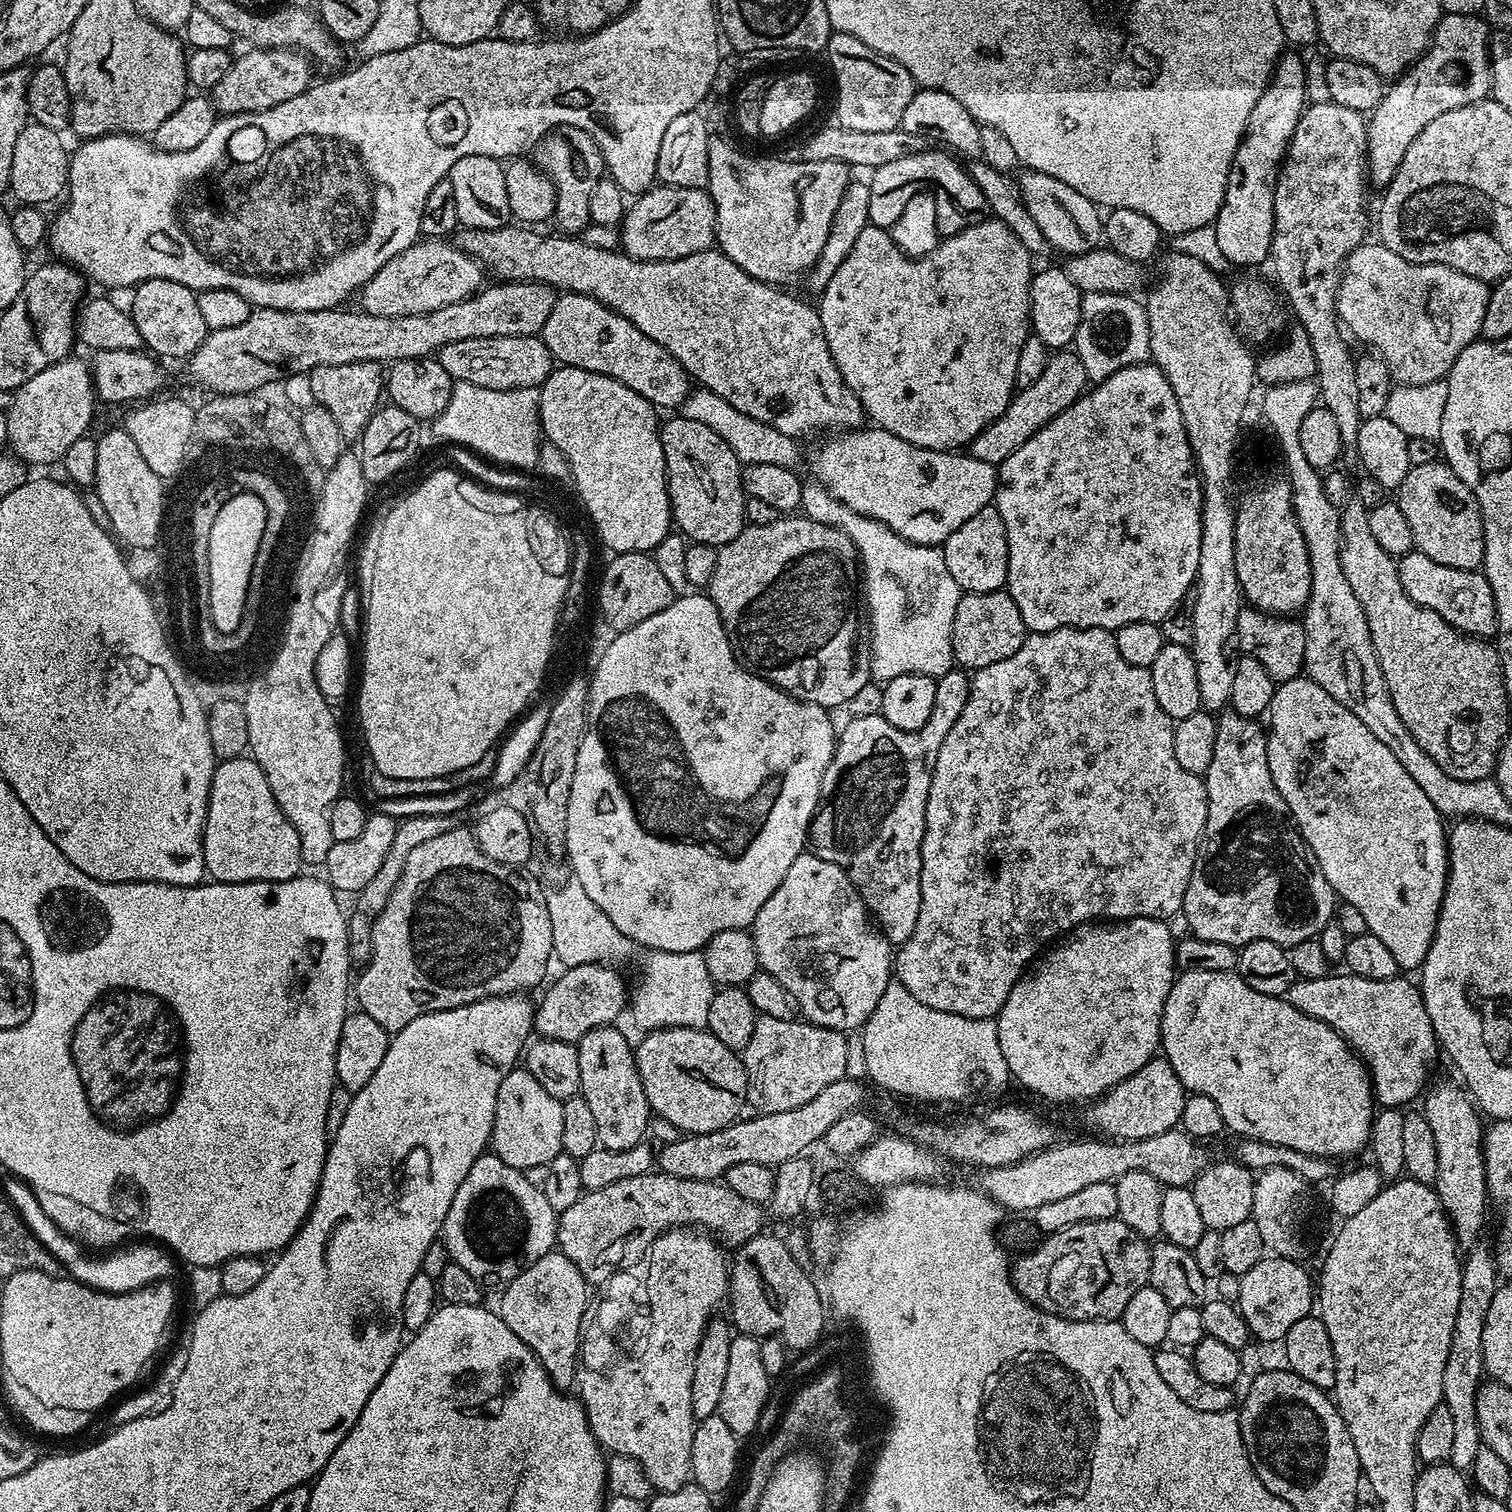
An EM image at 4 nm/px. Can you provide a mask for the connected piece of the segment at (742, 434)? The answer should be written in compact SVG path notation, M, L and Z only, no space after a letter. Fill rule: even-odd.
M700 386L689 391L682 405L682 414L690 418L690 422L702 422L702 426L710 426L710 430L714 430L714 434L718 434L718 438L722 438L722 442L726 442L730 450L734 450L741 465L763 462L792 468L800 456L796 449L797 441L793 437L782 434L782 430L774 430L772 424L750 418L750 414L742 414L742 410L734 410L734 406L726 402L726 398L718 398L718 394L714 394L709 388Z

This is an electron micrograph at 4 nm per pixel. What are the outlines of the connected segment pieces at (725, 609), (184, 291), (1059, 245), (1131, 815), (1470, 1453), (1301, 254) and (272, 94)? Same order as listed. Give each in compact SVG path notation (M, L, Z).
M788 514L777 518L769 524L748 524L730 542L719 545L718 566L714 566L714 578L708 583L706 594L714 602L718 614L722 618L722 626L726 630L726 638L730 642L730 650L734 658L748 672L758 678L770 682L783 692L789 692L795 700L804 700L807 704L817 704L829 710L843 709L850 697L870 682L870 668L867 663L856 664L852 651L856 648L856 600L858 604L858 557L856 547L846 534L838 529L826 526L822 522L814 522L803 514Z
M150 278L136 285L131 296L132 321L138 326L141 345L149 353L184 362L202 346L210 330L206 318L202 318L202 310L198 310L198 295L193 289L170 278Z
M1025 169L1019 173L1019 176L1018 188L1021 200L1027 206L1034 222L1038 223L1038 228L1042 230L1049 247L1060 250L1064 256L1069 256L1089 252L1101 243L1103 239L1102 214L1092 200L1052 175Z
M1059 628L1059 629L1058 629L1058 630L1050 630L1050 631L1049 631L1049 632L1034 632L1034 633L1031 633L1031 634L1028 634L1028 635L1025 635L1025 638L1024 638L1024 641L1023 641L1023 642L1022 642L1022 646L1018 646L1018 654L1010 654L1010 658L1002 658L1002 662L994 662L994 666L982 666L982 667L981 667L981 668L977 668L977 669L975 669L975 671L973 671L973 672L972 672L972 673L971 673L971 676L970 676L970 683L969 683L969 685L968 685L968 697L967 697L967 698L966 698L966 706L965 706L965 707L964 707L964 709L963 709L963 710L962 710L962 714L958 714L958 722L954 722L954 726L950 726L950 734L946 734L946 742L942 742L942 750L938 750L938 758L937 758L937 759L936 759L936 761L935 761L935 762L934 762L934 770L933 770L933 771L932 771L932 781L931 781L931 782L930 782L930 792L929 792L929 794L928 794L928 797L927 797L927 798L926 798L926 808L925 808L925 810L924 810L924 837L923 837L923 838L922 838L922 848L921 848L921 850L920 850L920 909L919 909L919 910L918 910L918 926L914 926L914 934L910 934L910 938L909 938L909 939L908 939L908 940L907 940L907 941L906 941L906 942L905 942L905 944L901 944L901 945L899 945L899 948L898 948L898 951L897 951L897 952L896 952L896 953L895 953L895 956L894 956L894 976L895 976L895 979L896 979L896 980L897 980L897 981L898 981L898 982L899 982L899 983L900 983L900 984L901 984L901 985L902 985L902 986L906 986L906 990L910 990L910 994L914 994L914 998L918 998L918 1002L922 1002L922 1006L930 1006L930 1007L931 1007L931 1008L933 1008L933 1009L934 1009L934 1010L942 1010L942 1011L943 1011L943 1012L949 1012L949 1013L950 1013L950 1014L958 1014L958 1015L959 1015L959 1016L961 1016L961 1017L962 1017L962 1019L963 1019L963 1020L990 1020L990 1019L993 1019L993 1018L995 1018L995 1017L997 1017L997 1016L999 1016L999 1014L1000 1014L1000 1011L1001 1011L1001 1010L1002 1010L1002 1006L1003 1006L1003 1005L1004 1005L1004 1003L1005 1003L1005 1002L1006 1002L1006 998L1007 998L1007 997L1008 997L1008 995L1009 995L1009 994L1010 994L1010 990L1011 990L1011 989L1012 989L1012 988L1013 988L1013 987L1014 987L1014 986L1015 986L1015 984L1017 984L1017 982L1018 982L1018 981L1020 981L1020 978L1021 978L1021 976L1023 976L1023 975L1024 975L1024 973L1025 973L1025 971L1026 971L1026 969L1027 969L1027 968L1028 968L1028 967L1029 967L1029 965L1031 965L1031 964L1032 964L1032 963L1033 963L1033 961L1035 961L1035 960L1036 960L1036 959L1037 959L1037 956L1038 956L1038 953L1039 953L1039 952L1040 952L1040 951L1041 951L1041 949L1043 949L1043 948L1044 948L1044 947L1045 947L1045 945L1047 945L1047 944L1048 944L1048 943L1049 943L1049 941L1048 941L1048 942L1047 942L1047 940L1048 940L1048 939L1050 939L1050 938L1051 938L1051 936L1056 936L1056 935L1058 935L1058 934L1059 934L1059 932L1064 932L1064 933L1063 933L1063 934L1068 934L1068 933L1071 933L1071 932L1072 932L1072 931L1073 931L1073 930L1075 930L1075 929L1077 929L1077 928L1079 928L1079 927L1081 927L1081 926L1083 926L1083 925L1085 925L1085 924L1087 924L1087 923L1089 923L1089 922L1100 922L1100 921L1103 921L1103 920L1105 920L1105 921L1108 921L1108 922L1119 922L1119 921L1121 921L1121 920L1133 920L1133 918L1134 918L1134 917L1135 917L1135 916L1137 916L1137 917L1138 917L1138 918L1154 918L1154 919L1155 919L1155 920L1163 920L1163 921L1165 921L1165 922L1168 922L1168 921L1171 921L1171 919L1170 919L1170 918L1171 918L1171 916L1177 916L1177 917L1179 917L1179 916L1180 916L1180 915L1181 915L1181 912L1182 912L1182 909L1183 909L1183 906L1184 906L1184 899L1185 899L1185 898L1186 898L1186 886L1187 886L1187 885L1188 885L1188 883L1189 883L1189 882L1190 882L1190 874L1191 874L1191 873L1192 873L1192 871L1193 871L1193 870L1194 870L1194 866L1195 866L1195 865L1196 865L1196 851L1198 851L1198 850L1199 850L1199 848L1200 848L1200 837L1201 837L1201 836L1203 836L1203 835L1204 835L1204 827L1205 827L1205 826L1206 826L1206 810L1207 810L1207 809L1208 809L1208 791L1207 791L1207 790L1206 790L1206 786L1205 786L1205 785L1204 785L1204 781L1203 781L1203 779L1201 779L1201 777L1198 777L1198 776L1195 776L1195 775L1194 775L1194 774L1190 774L1190 773L1189 773L1189 772L1187 772L1187 771L1186 771L1186 770L1182 770L1182 766L1178 766L1178 758L1174 758L1174 734L1173 734L1173 733L1172 733L1172 729L1173 729L1173 727L1174 727L1174 722L1173 722L1173 720L1172 720L1172 719L1171 719L1171 718L1169 718L1169 717L1168 717L1168 715L1167 715L1167 714L1166 714L1166 710L1162 710L1162 706L1158 706L1158 698L1154 698L1154 682L1153 682L1153 681L1152 681L1152 673L1151 673L1151 671L1149 671L1149 669L1147 669L1147 668L1143 668L1143 667L1142 667L1142 666L1130 666L1130 662L1126 662L1126 658L1122 658L1122 654L1118 654L1118 642L1117 642L1117 641L1116 641L1116 638L1115 638L1115 635L1113 635L1113 633L1112 633L1112 632L1111 632L1111 631L1109 631L1109 629L1107 629L1107 628Z
M1462 1308L1462 1314L1456 1315L1454 1338L1450 1338L1450 1354L1446 1358L1446 1370L1442 1374L1442 1403L1450 1406L1450 1414L1454 1417L1454 1443L1447 1463L1461 1470L1471 1469L1474 1458L1482 1447L1476 1417L1476 1391L1480 1389L1485 1375L1482 1326L1486 1326L1486 1316L1480 1316L1480 1312L1468 1312L1468 1308Z
M1323 102L1324 104L1309 103L1305 107L1304 112L1300 115L1298 126L1294 130L1294 138L1288 144L1288 152L1284 156L1284 162L1280 166L1280 176L1276 179L1276 189L1274 190L1274 234L1272 235L1272 251L1270 253L1270 265L1272 264L1272 272L1276 275L1276 280L1280 283L1279 291L1286 297L1286 304L1292 307L1294 315L1300 319L1299 327L1304 330L1309 338L1309 344L1313 348L1313 354L1316 355L1316 372L1314 375L1315 383L1318 385L1318 400L1319 403L1326 409L1330 410L1330 414L1334 414L1335 421L1338 422L1338 434L1342 436L1344 448L1348 450L1355 449L1358 442L1358 430L1362 417L1358 410L1358 393L1357 383L1355 382L1355 366L1356 360L1348 350L1348 344L1344 341L1345 333L1342 331L1341 321L1336 315L1336 291L1340 288L1340 277L1345 260L1348 255L1359 246L1365 243L1366 236L1364 231L1368 228L1368 212L1364 209L1364 203L1367 202L1368 196L1364 193L1364 184L1366 188L1366 153L1368 150L1368 126L1365 117L1361 113L1349 110L1347 106L1338 106L1331 102Z
M252 48L245 56L237 55L233 59L230 70L226 70L226 78L211 89L210 99L220 114L261 112L270 106L278 106L308 89L313 77L307 63L309 61L295 50Z

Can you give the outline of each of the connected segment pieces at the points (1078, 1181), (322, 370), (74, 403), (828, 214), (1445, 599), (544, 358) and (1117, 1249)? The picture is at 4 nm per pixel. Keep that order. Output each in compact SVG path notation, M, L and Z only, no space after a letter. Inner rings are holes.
M1173 1130L1163 1132L1157 1136L1151 1136L1145 1140L1125 1140L1123 1142L1109 1142L1104 1138L1092 1138L1096 1140L1074 1140L1070 1144L1058 1142L1051 1148L1035 1152L1033 1156L1027 1156L1011 1166L1001 1168L986 1168L979 1173L979 1191L987 1192L1001 1209L1012 1214L1032 1214L1038 1206L1046 1206L1046 1202L1054 1202L1057 1198L1066 1198L1083 1190L1086 1186L1094 1186L1094 1182L1115 1182L1119 1176L1130 1170L1142 1170L1159 1180L1161 1185L1170 1188L1186 1188L1192 1181L1204 1171L1206 1159L1199 1143L1196 1143L1187 1132Z
M375 360L342 362L342 366L318 366L307 375L310 378L310 386L314 390L316 403L330 410L334 422L338 422L338 430L342 430L345 441L359 441L360 435L364 433L366 422L381 403L382 385L386 380L385 369Z
M69 358L52 364L42 374L34 374L30 382L11 393L8 415L8 444L11 451L28 466L63 461L66 450L89 431L98 397L92 385L92 369L87 363Z
M716 134L709 135L708 149L710 178L706 191L712 197L716 211L714 240L719 251L731 258L747 276L763 280L766 284L788 286L795 276L803 277L814 266L822 246L826 246L834 214L850 182L848 165L842 162L802 162L795 158L775 160L772 156L747 156Z
M1417 550L1407 552L1405 556L1399 557L1396 569L1398 570L1398 578L1402 582L1402 590L1406 590L1408 597L1417 606L1426 610L1434 610L1434 614L1438 614L1438 618L1450 622L1450 626L1454 626L1460 632L1465 632L1468 636L1477 638L1495 637L1496 603L1494 602L1494 590L1490 590L1490 582L1485 578L1483 571L1442 566Z
M540 336L466 338L462 342L450 342L442 346L438 359L442 370L446 370L454 382L482 386L486 390L539 389L554 370L550 350Z
M1110 1218L1076 1223L1062 1231L1049 1233L1039 1247L1013 1263L1010 1275L1016 1289L1044 1312L1074 1321L1115 1320L1123 1315L1130 1298L1149 1283L1151 1257L1151 1247L1146 1240L1118 1218Z

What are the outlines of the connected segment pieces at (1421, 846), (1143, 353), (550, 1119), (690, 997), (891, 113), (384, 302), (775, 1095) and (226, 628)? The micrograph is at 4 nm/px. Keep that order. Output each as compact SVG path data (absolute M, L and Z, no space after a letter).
M1301 674L1296 679L1277 687L1272 699L1271 716L1272 725L1267 725L1266 728L1270 774L1274 778L1274 786L1278 786L1278 794L1282 794L1286 802L1295 831L1299 832L1300 837L1308 844L1308 849L1314 854L1326 882L1330 882L1332 891L1343 903L1354 906L1354 910L1358 910L1362 918L1366 918L1368 931L1389 948L1397 969L1419 969L1436 936L1438 914L1448 885L1448 838L1446 824L1440 811L1436 809L1434 802L1430 802L1430 798L1426 798L1426 793L1418 786L1418 782L1414 782L1414 778L1406 774L1406 769L1402 766L1402 762L1398 762L1398 758L1394 758L1394 753L1379 738L1374 738L1374 734L1370 734L1370 729L1359 720L1358 714L1350 714L1350 710L1346 710L1342 702L1330 698L1330 694L1326 694L1326 690L1322 690L1322 686L1308 679L1307 675Z
M1083 293L1074 351L1086 368L1089 381L1100 383L1126 365L1145 363L1151 357L1147 307L1136 298L1127 293Z
M523 1066L513 1068L510 1074L506 1074L506 1078L502 1078L502 1086L498 1086L490 1148L494 1155L502 1158L502 1162L521 1170L543 1169L564 1150L562 1146L562 1102L558 1098L550 1098L550 1094L546 1094L546 1089L535 1080L534 1074L530 1074Z
M648 950L643 953L644 961L640 964L640 985L634 988L630 996L630 1012L632 1020L640 1030L654 1028L702 1028L708 1027L708 1011L712 1001L714 985L710 978L710 970L706 970L706 962L700 952L657 952Z
M833 31L828 38L826 57L836 79L835 123L846 130L894 130L902 122L902 110L918 90L912 76L894 58L870 50L866 42L858 42L854 34Z
M424 238L402 254L390 258L360 289L359 307L375 316L426 314L459 300L469 299L481 287L481 265L461 252L455 243L440 238Z
M757 1015L754 1022L754 1034L750 1034L750 1042L742 1050L744 1069L748 1075L748 1103L749 1109L757 1113L781 1112L794 1110L798 1106L806 1106L830 1082L845 1079L848 1068L848 1040L849 1037L842 1032L835 1032L817 1024L809 1024L803 1018L783 1020Z
M241 491L230 498L218 512L210 529L208 552L208 600L206 615L212 620L217 633L241 631L245 623L246 606L252 585L251 571L259 543L266 532L267 508L255 493Z

